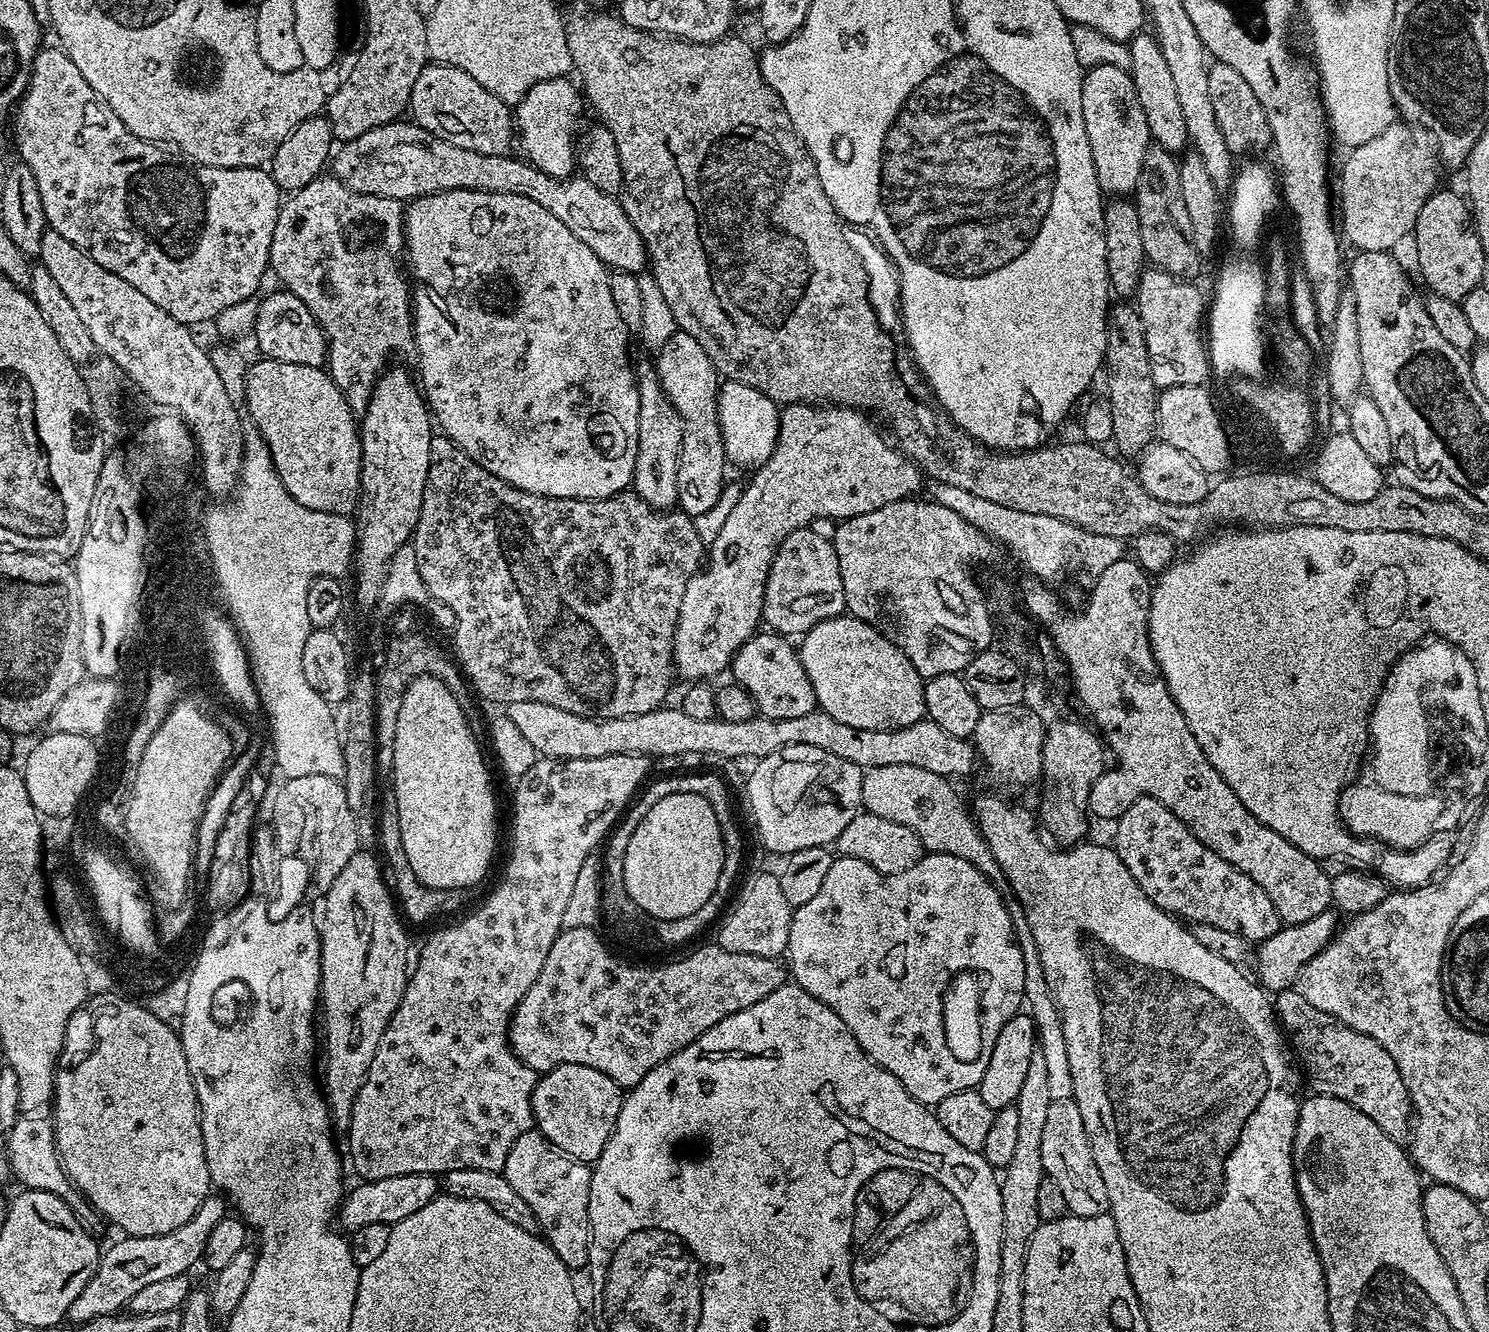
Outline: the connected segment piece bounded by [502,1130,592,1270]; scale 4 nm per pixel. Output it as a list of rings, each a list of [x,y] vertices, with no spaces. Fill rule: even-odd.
[[[538,1130],[522,1134],[514,1146],[510,1146],[510,1154],[506,1154],[505,1178],[518,1190],[526,1206],[534,1210],[534,1218],[538,1218],[543,1239],[562,1258],[562,1262],[570,1270],[583,1269],[588,1262],[588,1207],[590,1206],[590,1178],[592,1168],[581,1160],[567,1156],[552,1147],[544,1135]]]

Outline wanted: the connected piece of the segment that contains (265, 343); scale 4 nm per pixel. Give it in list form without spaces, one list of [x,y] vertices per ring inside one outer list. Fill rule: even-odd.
[[[286,290],[272,292],[261,299],[257,306],[256,321],[251,335],[256,338],[256,348],[261,357],[282,362],[294,362],[298,366],[324,368],[326,364],[326,341],[324,332],[306,306],[294,294]]]

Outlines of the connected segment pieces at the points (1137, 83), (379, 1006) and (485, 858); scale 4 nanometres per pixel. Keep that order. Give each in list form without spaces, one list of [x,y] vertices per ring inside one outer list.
[[[1141,34],[1127,41],[1130,50],[1130,66],[1134,90],[1138,90],[1138,102],[1146,113],[1146,126],[1150,126],[1153,141],[1167,152],[1180,154],[1189,147],[1186,130],[1186,117],[1182,114],[1182,105],[1178,103],[1178,93],[1174,87],[1174,74],[1170,74],[1170,65],[1162,55],[1162,46],[1158,46],[1155,35]]]
[[[368,850],[358,851],[354,854],[354,858],[350,858],[350,862],[346,862],[346,866],[342,866],[342,874],[338,874],[338,878],[336,878],[333,885],[330,886],[329,892],[322,897],[322,904],[324,904],[324,920],[322,916],[322,919],[318,924],[320,929],[320,1000],[322,1001],[322,1016],[324,1012],[324,1028],[322,1024],[322,1064],[324,1060],[322,1091],[328,1102],[328,1113],[332,1116],[333,1125],[340,1130],[346,1130],[350,1126],[350,1118],[352,1117],[352,1111],[354,1110],[354,1098],[358,1098],[358,1090],[362,1088],[362,1082],[370,1070],[370,1062],[374,1062],[374,1050],[378,1050],[378,1042],[382,1038],[382,1034],[386,1030],[386,1026],[390,1022],[394,1010],[398,1010],[400,999],[404,993],[404,987],[408,984],[408,977],[410,975],[408,932],[404,929],[406,924],[402,919],[401,913],[398,911],[397,901],[390,891],[389,881],[382,871],[381,861],[377,859],[377,857],[376,861],[371,855],[373,855],[373,853]]]
[[[415,676],[409,682],[407,690],[402,694],[402,706],[398,706],[398,726],[394,726],[394,758],[390,783],[396,792],[398,806],[398,826],[402,834],[402,850],[406,850],[406,858],[410,858],[410,870],[426,888],[443,888],[457,890],[476,884],[488,872],[492,864],[492,855],[496,852],[496,796],[492,793],[492,780],[488,777],[488,764],[480,753],[480,744],[476,741],[473,725],[468,723],[460,702],[454,698],[452,691],[437,676]]]

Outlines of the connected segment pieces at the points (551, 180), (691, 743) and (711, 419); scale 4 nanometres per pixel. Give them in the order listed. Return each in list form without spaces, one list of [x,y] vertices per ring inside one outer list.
[[[408,118],[393,120],[391,124],[383,124],[374,130],[366,130],[366,134],[358,134],[358,138],[345,140],[335,149],[330,160],[331,175],[336,176],[351,192],[370,194],[378,198],[394,198],[401,202],[411,202],[417,196],[429,196],[435,192],[446,190],[482,190],[483,192],[506,192],[523,194],[538,206],[546,206],[580,241],[586,242],[594,254],[607,264],[609,269],[618,272],[641,273],[647,267],[647,252],[638,230],[630,222],[623,203],[610,194],[602,194],[594,182],[585,180],[583,175],[576,174],[571,178],[557,179],[533,167],[532,164],[517,158],[515,155],[499,156],[498,154],[478,154],[474,150],[462,150],[462,146],[454,146],[450,142],[442,142],[430,130],[422,130]]]
[[[510,702],[506,706],[506,715],[515,728],[530,741],[530,746],[541,757],[553,760],[577,760],[578,758],[606,758],[614,754],[630,754],[631,756],[700,756],[709,752],[712,756],[725,756],[728,760],[736,760],[739,756],[749,756],[755,762],[764,756],[774,754],[786,746],[818,746],[818,750],[827,750],[829,754],[838,754],[838,758],[846,758],[846,762],[854,762],[861,770],[878,766],[918,766],[922,770],[930,770],[939,776],[957,778],[968,776],[978,768],[978,757],[971,739],[963,740],[954,734],[946,734],[942,726],[938,726],[927,718],[914,722],[905,728],[890,730],[858,730],[854,726],[846,726],[830,714],[822,711],[802,714],[802,718],[766,718],[759,714],[746,718],[746,722],[726,722],[719,718],[690,718],[679,706],[661,706],[652,712],[614,718],[613,720],[597,720],[595,716],[579,716],[570,714],[570,710],[558,710],[558,706],[546,706],[546,702]]]
[[[677,330],[655,353],[654,367],[662,382],[662,390],[670,398],[674,410],[684,423],[682,430],[682,454],[678,458],[678,498],[679,511],[694,517],[718,502],[721,485],[707,484],[704,480],[716,480],[722,465],[722,434],[718,430],[718,394],[721,377],[710,362],[706,350],[690,338],[690,334]]]

